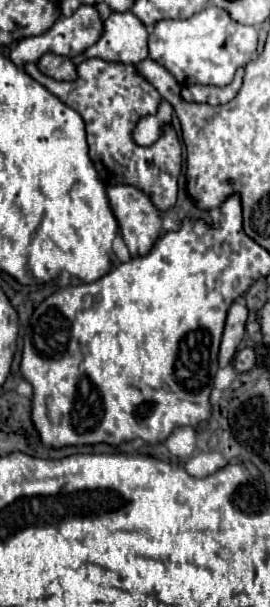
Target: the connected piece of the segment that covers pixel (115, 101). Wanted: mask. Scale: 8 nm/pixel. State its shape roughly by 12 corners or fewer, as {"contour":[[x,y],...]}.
{"contour":[[97,57],[71,83],[25,71],[85,119],[105,185],[175,205],[178,136],[133,141],[157,89],[133,65]]}

